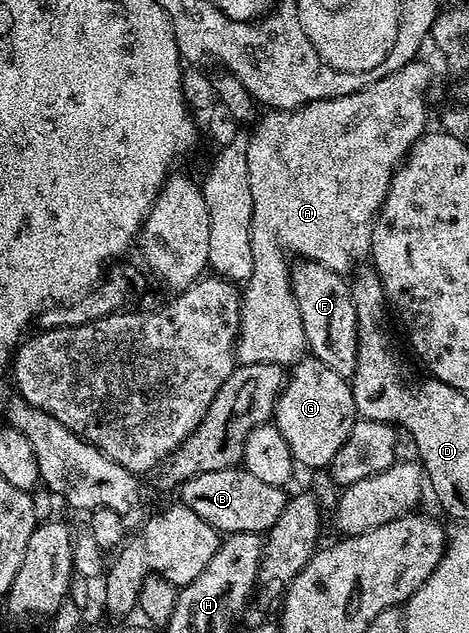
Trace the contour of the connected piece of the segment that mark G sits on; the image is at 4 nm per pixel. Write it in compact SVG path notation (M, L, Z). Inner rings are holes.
M304 356L291 367L290 373L287 375L283 389L276 400L274 424L278 428L278 432L282 432L286 444L290 448L293 463L300 465L301 462L304 466L328 468L331 467L338 448L342 448L342 444L352 433L354 422L351 422L348 417L353 417L355 414L356 405L349 379L343 374L326 368L326 364L322 364L317 358Z

